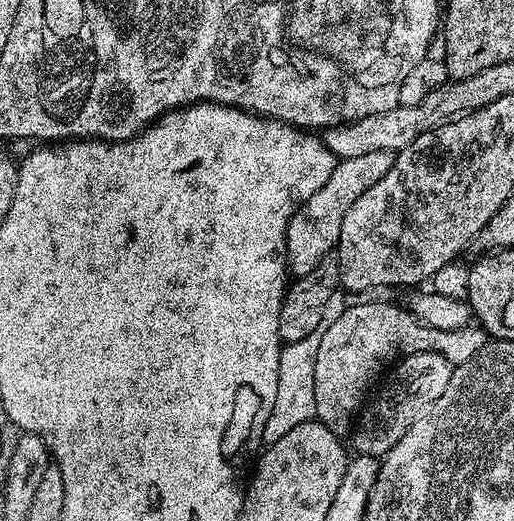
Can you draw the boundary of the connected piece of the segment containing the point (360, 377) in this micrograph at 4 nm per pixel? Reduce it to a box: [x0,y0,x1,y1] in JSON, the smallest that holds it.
[316,302,483,435]

